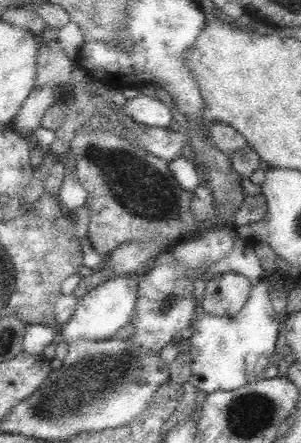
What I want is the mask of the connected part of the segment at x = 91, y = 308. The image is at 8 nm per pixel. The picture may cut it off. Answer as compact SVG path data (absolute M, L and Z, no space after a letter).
M134 275L113 276L108 280L101 282L98 286L88 291L81 299L77 299L76 312L72 316L72 320L68 320L64 326L60 328L62 340L64 342L76 339L92 339L104 340L114 336L123 334L131 320L131 316L137 301L138 278Z

